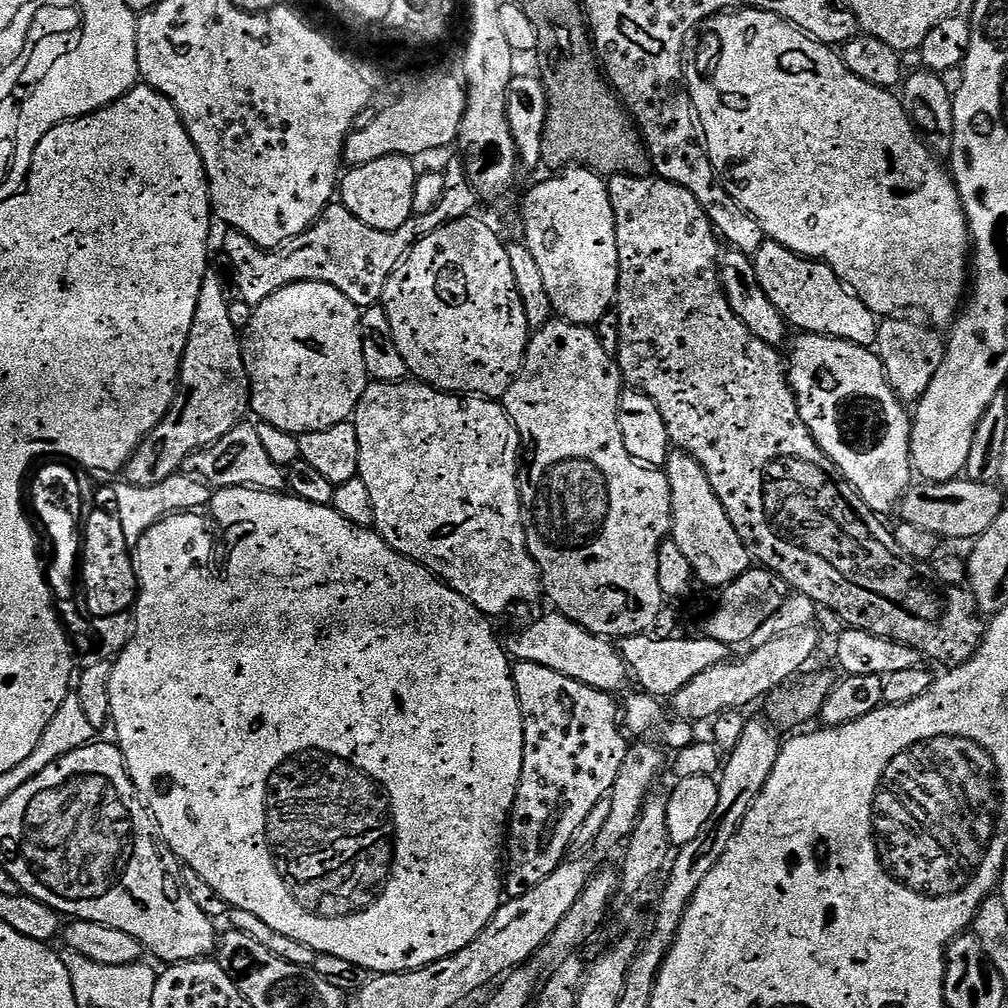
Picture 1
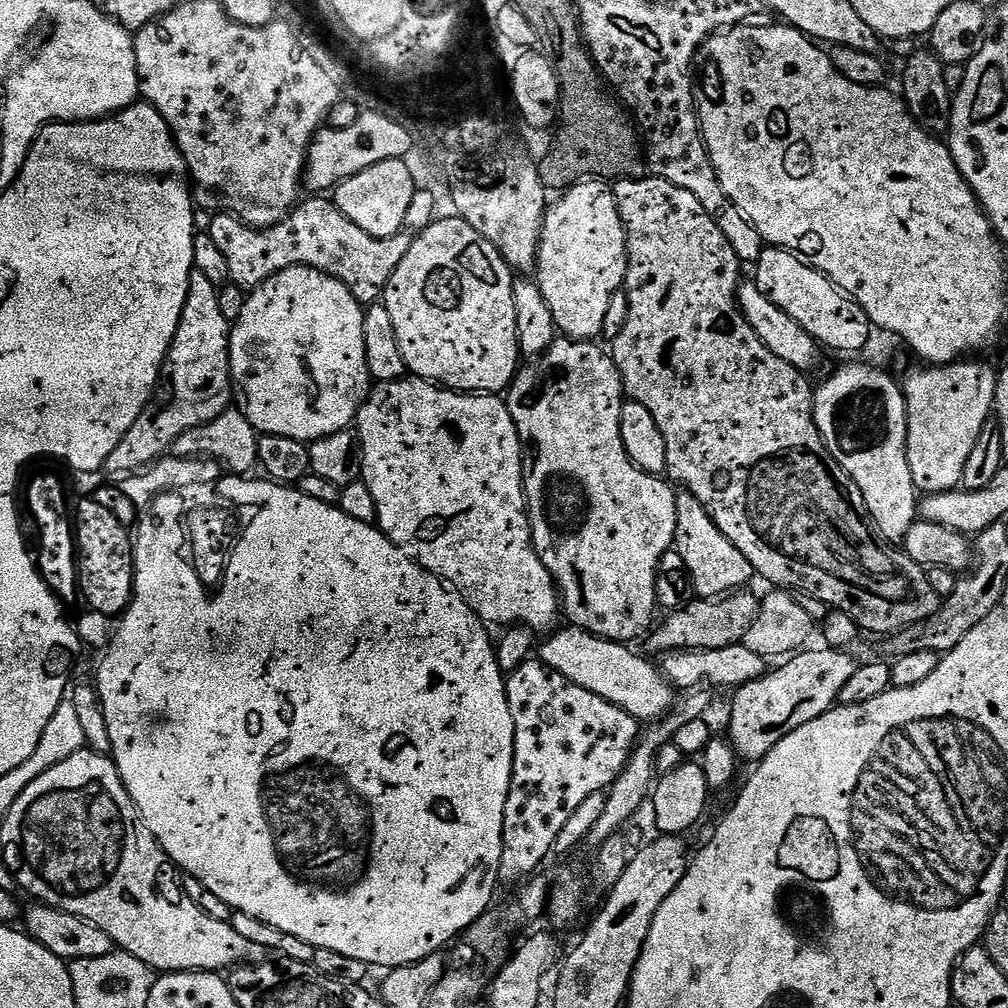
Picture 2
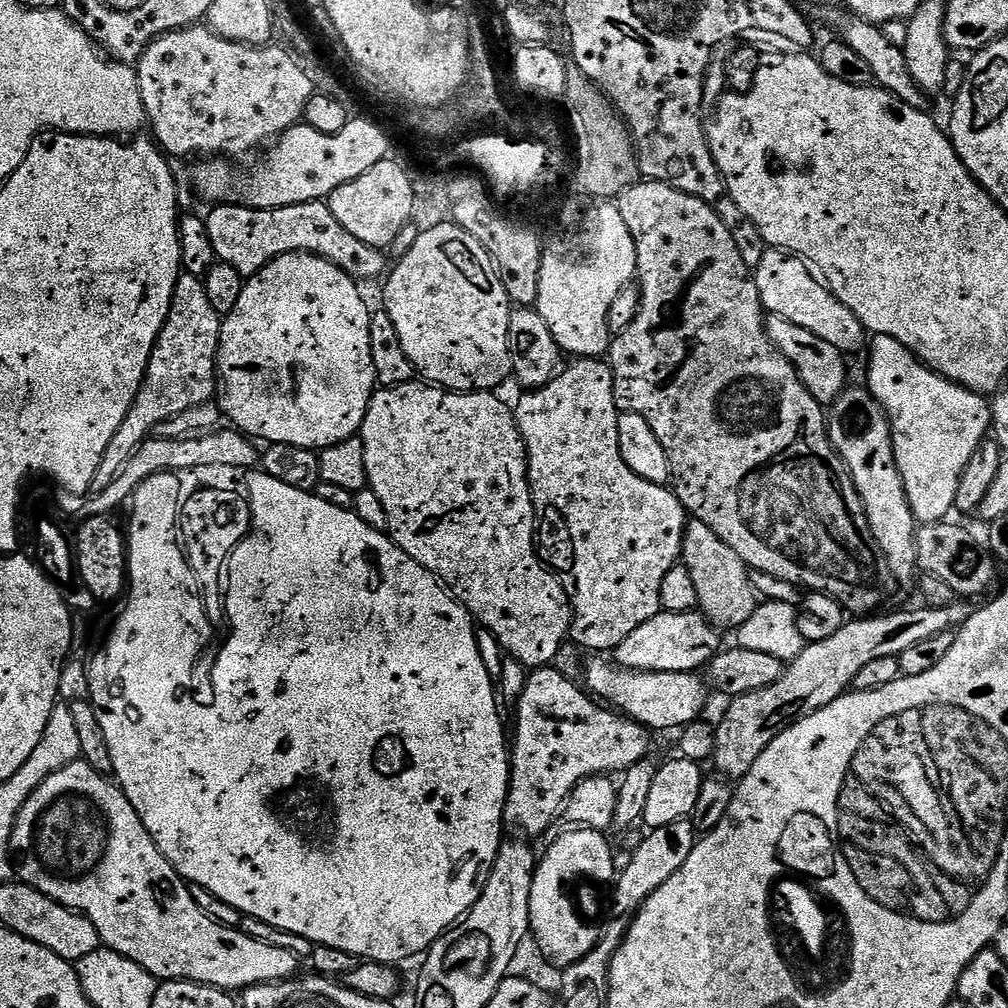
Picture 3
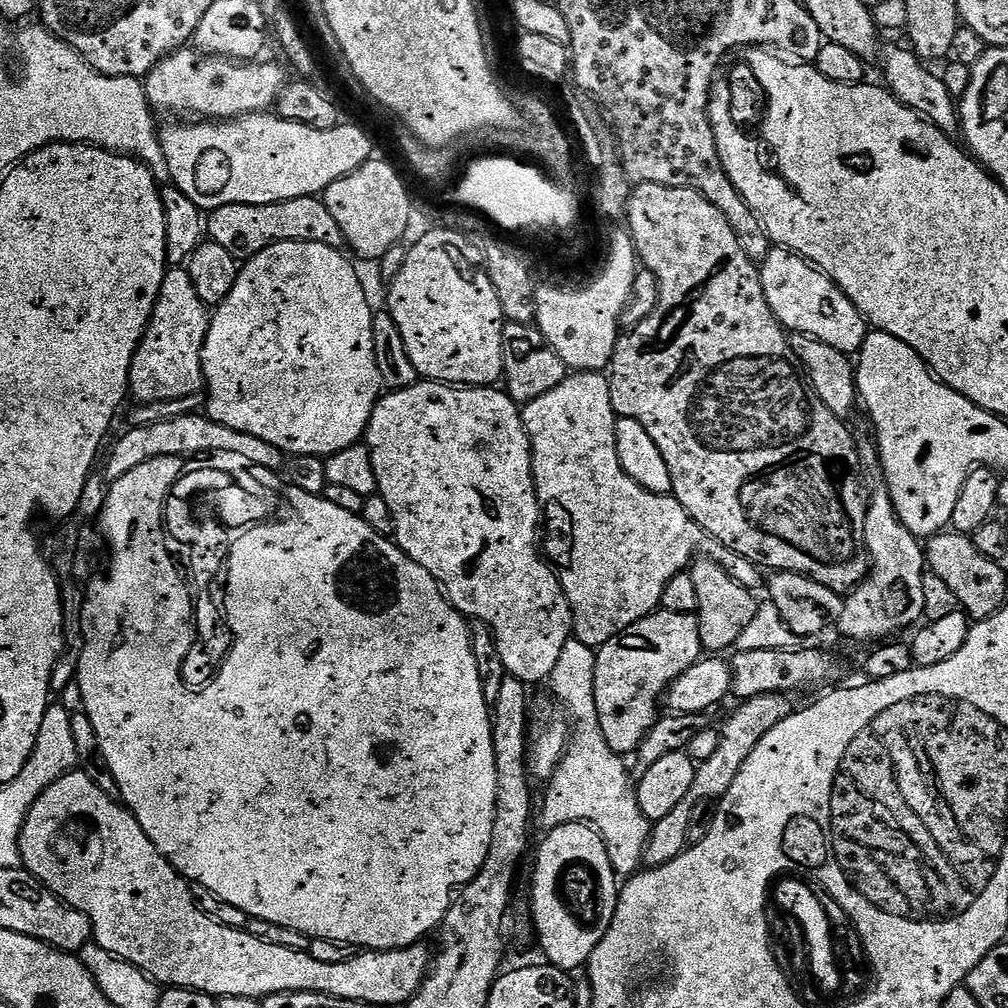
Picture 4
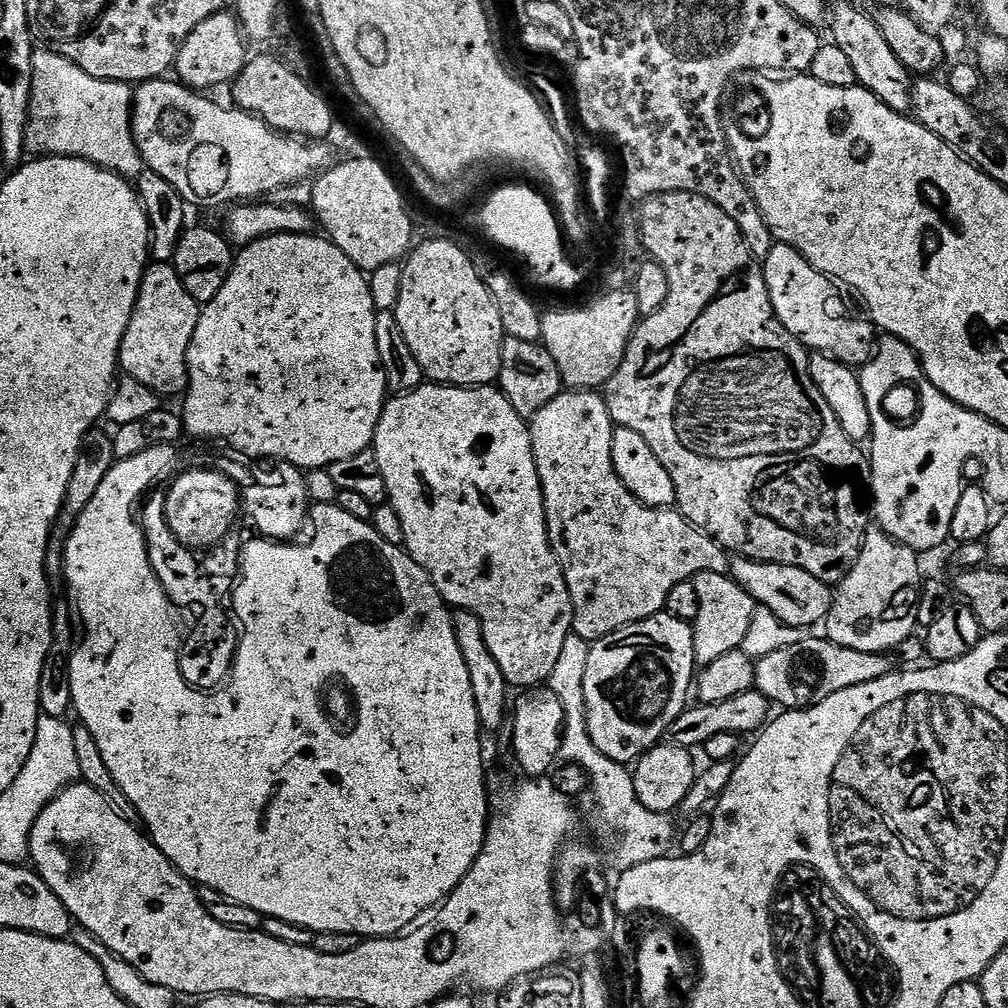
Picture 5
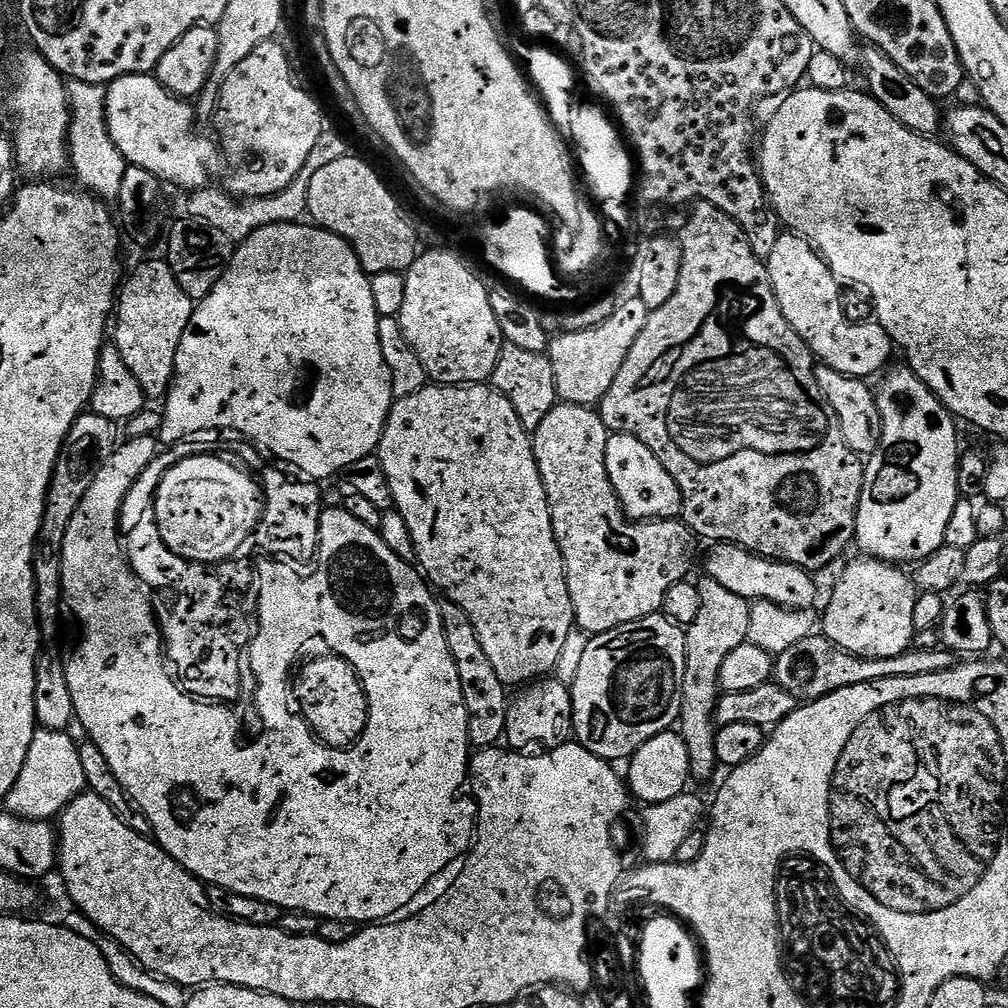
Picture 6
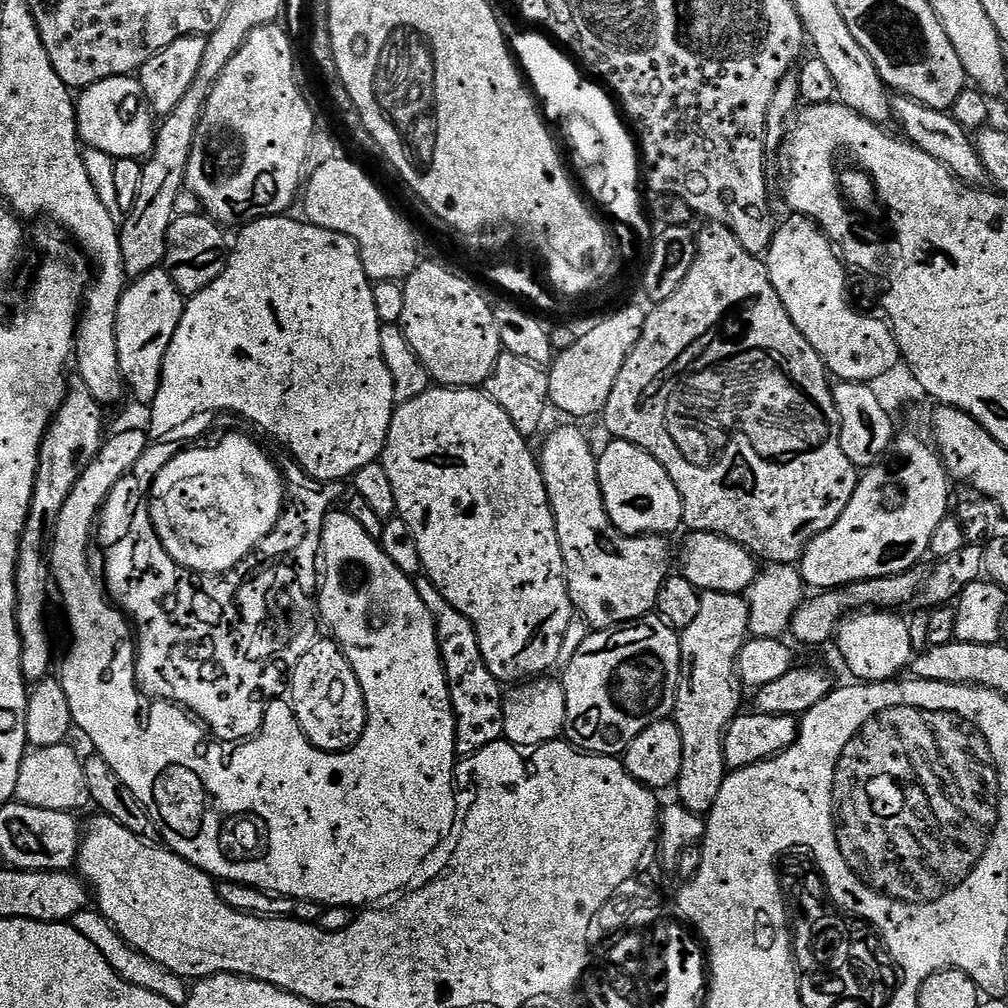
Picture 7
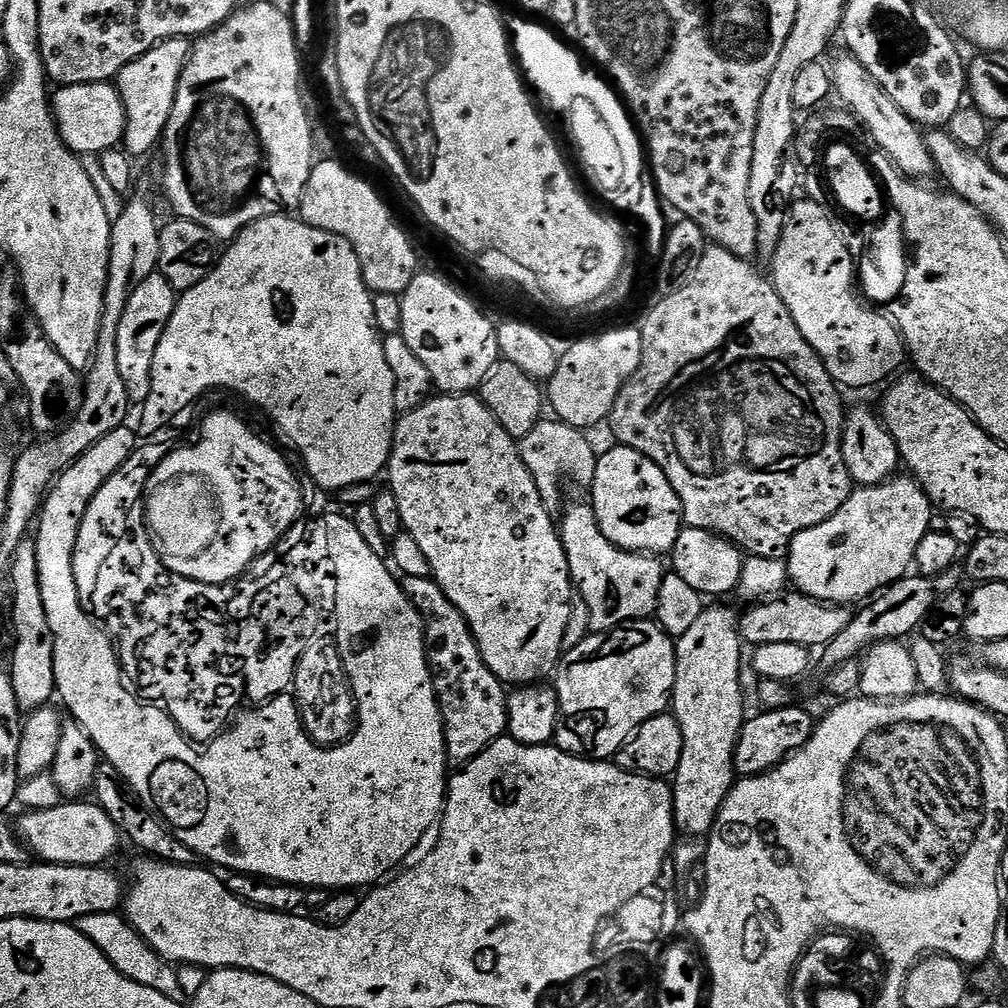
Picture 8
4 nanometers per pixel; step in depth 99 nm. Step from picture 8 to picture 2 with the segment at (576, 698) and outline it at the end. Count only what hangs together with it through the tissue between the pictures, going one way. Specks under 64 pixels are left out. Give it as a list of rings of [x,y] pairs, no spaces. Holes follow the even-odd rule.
[[[737,590],[719,598],[697,598],[686,607],[673,611],[669,615],[672,617],[647,637],[649,650],[657,654],[685,650],[693,652],[718,650],[722,646],[741,643],[746,630],[750,630],[750,626],[754,623],[754,618],[758,618],[760,609],[758,596],[748,591],[752,590]]]

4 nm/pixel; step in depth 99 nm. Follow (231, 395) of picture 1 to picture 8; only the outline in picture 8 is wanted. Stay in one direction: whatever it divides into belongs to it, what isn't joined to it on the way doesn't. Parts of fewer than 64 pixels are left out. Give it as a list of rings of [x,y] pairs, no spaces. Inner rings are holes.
[[[153,274],[130,294],[130,302],[126,302],[126,310],[118,322],[118,371],[122,373],[122,382],[126,382],[126,394],[133,405],[143,406],[150,394],[150,378],[154,366],[154,353],[158,351],[158,342],[162,342],[162,334],[170,322],[176,309],[178,292],[172,288],[167,278],[161,274]]]

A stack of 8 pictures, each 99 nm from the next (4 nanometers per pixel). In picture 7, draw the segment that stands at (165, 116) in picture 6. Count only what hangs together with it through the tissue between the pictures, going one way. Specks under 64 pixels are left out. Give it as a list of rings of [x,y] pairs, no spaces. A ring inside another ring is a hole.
[[[135,75],[115,76],[94,82],[83,89],[76,100],[76,128],[88,148],[102,150],[116,160],[140,160],[152,155],[156,145],[158,120],[151,108],[139,79]]]

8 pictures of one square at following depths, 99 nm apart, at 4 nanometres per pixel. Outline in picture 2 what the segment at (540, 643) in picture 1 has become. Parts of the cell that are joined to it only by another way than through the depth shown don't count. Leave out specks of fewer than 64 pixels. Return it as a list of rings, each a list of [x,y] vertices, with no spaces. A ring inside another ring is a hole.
[[[567,627],[553,631],[541,648],[539,645],[541,664],[558,670],[558,674],[570,678],[570,682],[582,686],[582,690],[590,690],[590,694],[598,694],[598,698],[606,698],[606,702],[626,710],[626,714],[633,716],[637,722],[660,720],[672,711],[678,700],[677,689],[655,663],[652,665],[638,653],[631,652],[627,643],[604,640],[583,628]]]

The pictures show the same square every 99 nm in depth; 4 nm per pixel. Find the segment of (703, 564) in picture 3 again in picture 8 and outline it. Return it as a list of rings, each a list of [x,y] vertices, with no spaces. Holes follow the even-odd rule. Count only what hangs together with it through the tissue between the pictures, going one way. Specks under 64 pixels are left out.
[[[724,604],[705,607],[702,614],[694,621],[694,626],[686,630],[675,641],[676,673],[672,691],[671,715],[675,716],[682,730],[682,758],[678,770],[671,777],[672,801],[676,831],[685,837],[707,837],[716,824],[722,810],[722,802],[730,794],[736,783],[736,763],[734,754],[738,746],[740,731],[746,719],[744,713],[744,688],[740,685],[740,648],[742,649],[742,624],[738,612]]]

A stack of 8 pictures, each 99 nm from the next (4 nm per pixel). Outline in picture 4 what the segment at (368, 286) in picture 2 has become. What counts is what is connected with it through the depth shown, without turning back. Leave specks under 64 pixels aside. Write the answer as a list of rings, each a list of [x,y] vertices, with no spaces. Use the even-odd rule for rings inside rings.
[[[320,196],[290,198],[273,204],[227,204],[211,209],[206,216],[206,232],[237,262],[254,258],[274,242],[322,242],[322,246],[343,249],[346,241],[334,214]]]

